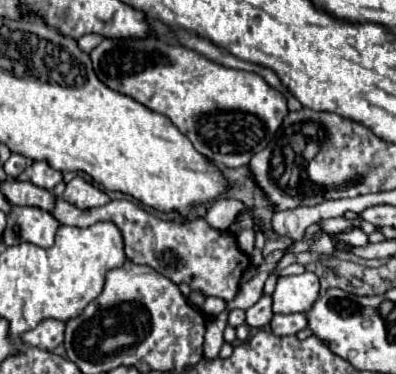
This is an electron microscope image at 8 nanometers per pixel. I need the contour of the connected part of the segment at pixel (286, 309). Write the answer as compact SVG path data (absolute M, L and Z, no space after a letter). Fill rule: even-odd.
M313 272L279 278L273 292L275 314L307 312L319 298L319 278Z

